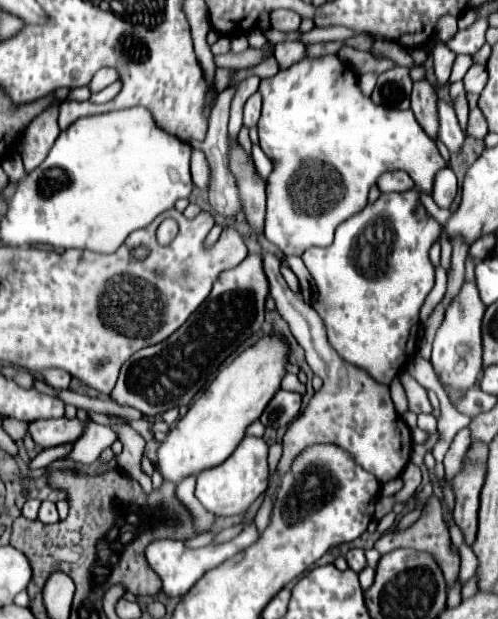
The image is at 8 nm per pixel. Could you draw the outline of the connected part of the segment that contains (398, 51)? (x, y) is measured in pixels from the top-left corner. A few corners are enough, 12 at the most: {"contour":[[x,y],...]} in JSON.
{"contour":[[377,40],[373,50],[395,64],[413,66],[411,54],[397,42]]}

